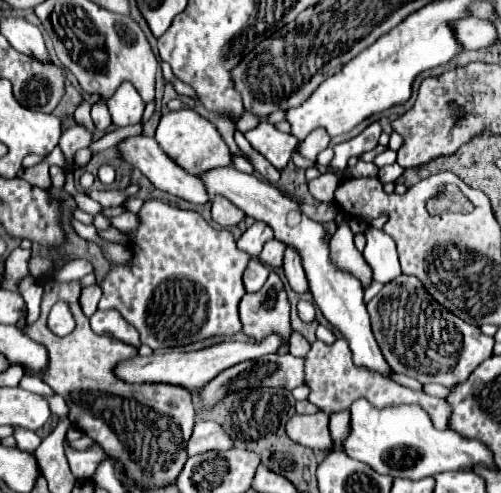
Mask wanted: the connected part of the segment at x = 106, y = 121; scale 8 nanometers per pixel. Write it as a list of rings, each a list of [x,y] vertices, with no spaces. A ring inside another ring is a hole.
[[[103,96],[91,106],[91,118],[93,118],[93,124],[97,130],[107,130],[111,126],[111,118],[109,118],[107,104],[105,104]]]

